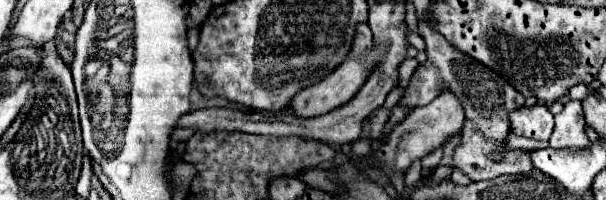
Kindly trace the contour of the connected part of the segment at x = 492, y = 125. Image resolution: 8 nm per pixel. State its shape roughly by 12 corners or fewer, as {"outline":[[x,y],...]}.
{"outline":[[420,19],[428,61],[400,103],[446,89],[466,109],[454,167],[473,182],[528,173],[524,151],[488,153],[510,133],[524,95]]}

